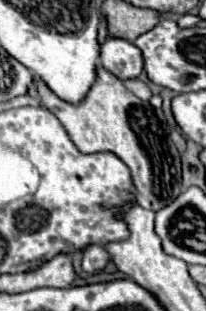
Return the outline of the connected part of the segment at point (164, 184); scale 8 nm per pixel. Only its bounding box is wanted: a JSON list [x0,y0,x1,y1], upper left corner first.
[38,66,182,210]

